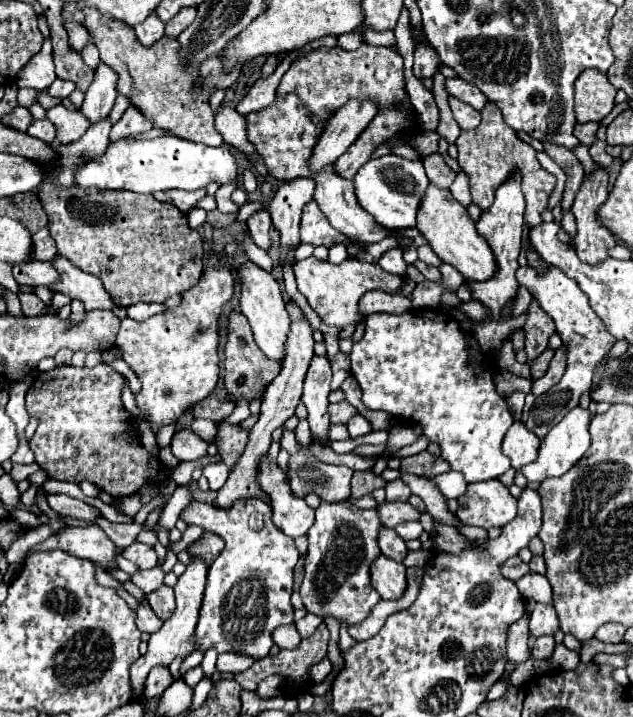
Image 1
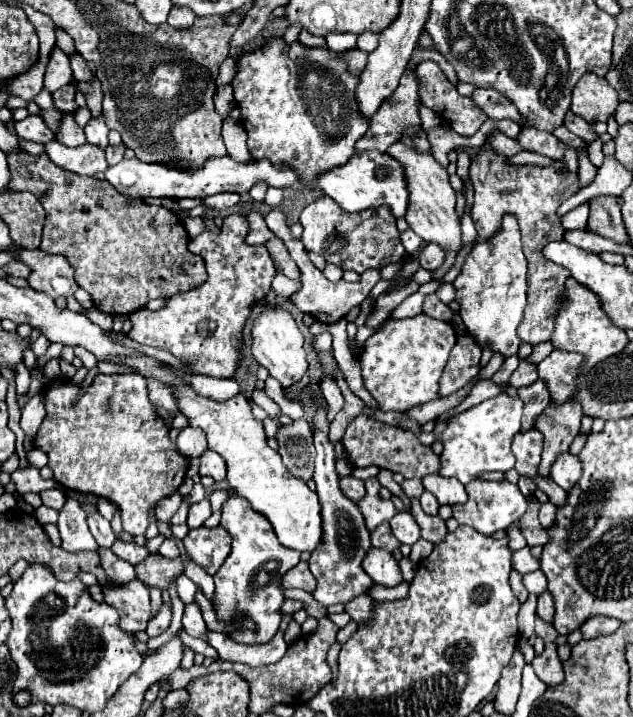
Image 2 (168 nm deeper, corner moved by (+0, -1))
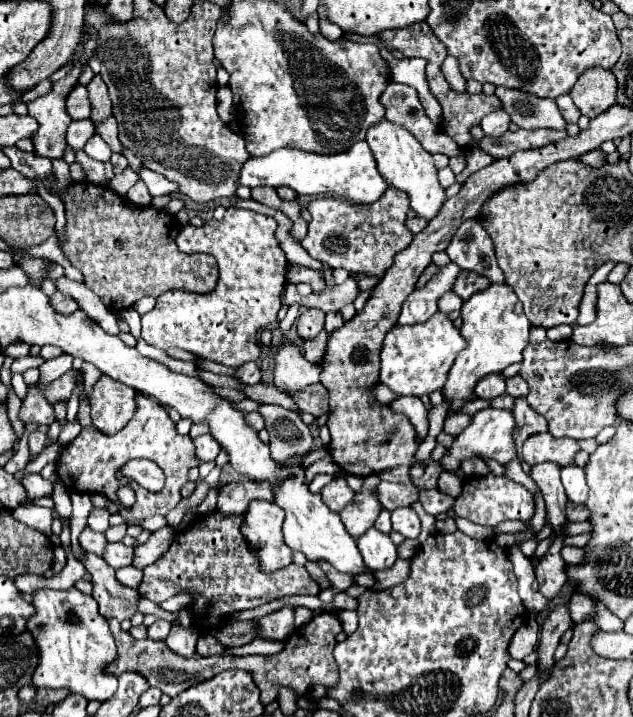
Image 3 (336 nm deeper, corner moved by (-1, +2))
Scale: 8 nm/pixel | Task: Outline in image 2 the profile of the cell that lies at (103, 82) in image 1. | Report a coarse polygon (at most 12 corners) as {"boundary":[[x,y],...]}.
{"boundary":[[104,117],[90,119],[86,141],[100,149],[108,147],[108,127]]}

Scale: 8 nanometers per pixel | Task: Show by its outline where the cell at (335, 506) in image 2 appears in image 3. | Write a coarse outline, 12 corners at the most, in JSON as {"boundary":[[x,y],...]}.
{"boundary":[[317,562],[327,574],[333,592],[345,592],[355,584],[355,576],[333,572],[329,564]]}

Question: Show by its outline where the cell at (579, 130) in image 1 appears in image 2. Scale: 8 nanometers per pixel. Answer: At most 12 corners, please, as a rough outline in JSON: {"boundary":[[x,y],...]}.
{"boundary":[[566,113],[564,125],[574,135],[592,143],[598,135],[584,119]]}

